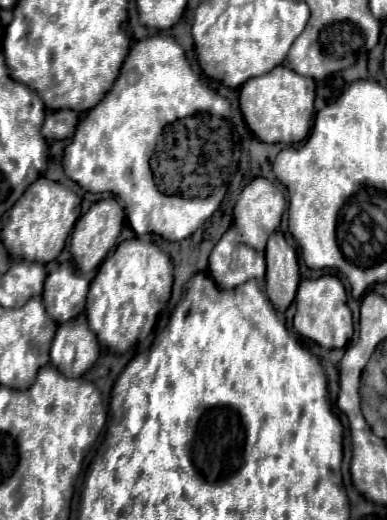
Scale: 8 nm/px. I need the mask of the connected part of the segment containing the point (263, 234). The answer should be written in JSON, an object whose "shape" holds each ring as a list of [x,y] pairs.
{"shape":[[[254,178],[238,196],[236,206],[234,206],[234,226],[238,228],[238,232],[242,234],[242,240],[246,246],[264,252],[268,236],[280,226],[282,220],[282,212],[286,208],[286,198],[280,192],[280,188],[268,180],[268,178]]]}

